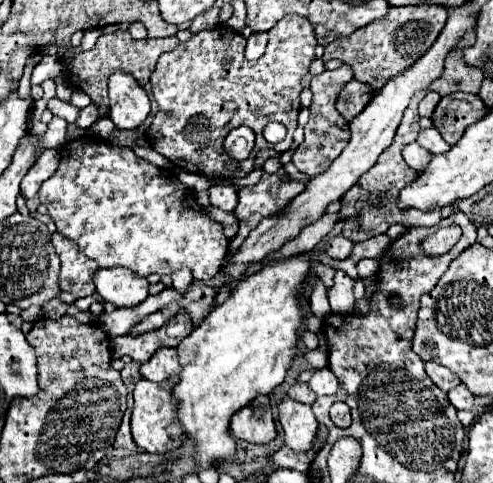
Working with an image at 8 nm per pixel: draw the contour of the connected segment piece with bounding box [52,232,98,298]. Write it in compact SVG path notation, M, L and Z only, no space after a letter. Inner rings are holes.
M58 232L52 234L52 244L56 248L56 254L62 262L60 266L60 290L74 294L76 298L82 296L90 296L94 294L96 286L92 282L98 264L96 260L84 256L76 244L72 244L70 240L66 240L64 236L60 236Z

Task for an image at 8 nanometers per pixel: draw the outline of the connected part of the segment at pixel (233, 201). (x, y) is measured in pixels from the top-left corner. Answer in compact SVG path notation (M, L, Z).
M212 186L208 190L210 196L210 204L216 208L222 208L224 212L232 212L238 204L238 196L236 196L236 188L234 186Z

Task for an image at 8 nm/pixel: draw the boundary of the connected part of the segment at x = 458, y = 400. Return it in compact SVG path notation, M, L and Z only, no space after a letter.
M460 384L460 386L452 388L452 392L448 392L448 400L450 400L452 406L458 408L458 410L472 410L474 396L472 396L472 392L470 392L464 384Z

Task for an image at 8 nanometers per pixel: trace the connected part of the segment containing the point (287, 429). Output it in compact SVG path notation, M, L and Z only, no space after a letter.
M284 398L278 404L278 420L284 428L286 446L290 446L294 452L306 452L312 446L318 420L310 406Z

